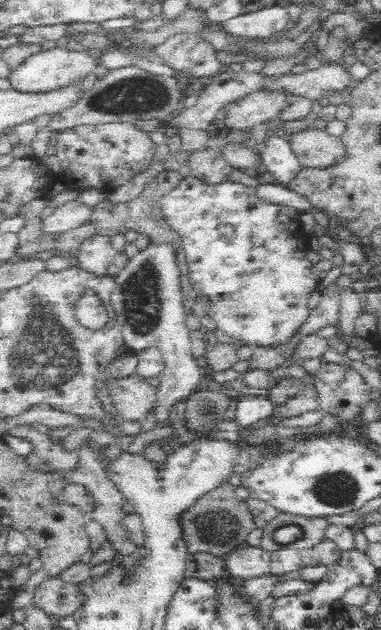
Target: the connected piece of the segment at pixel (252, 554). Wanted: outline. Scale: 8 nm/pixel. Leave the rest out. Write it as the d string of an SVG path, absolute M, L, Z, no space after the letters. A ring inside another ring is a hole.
M248 546L244 549L234 549L223 558L226 574L232 575L234 579L244 581L270 574L271 552L262 547Z

